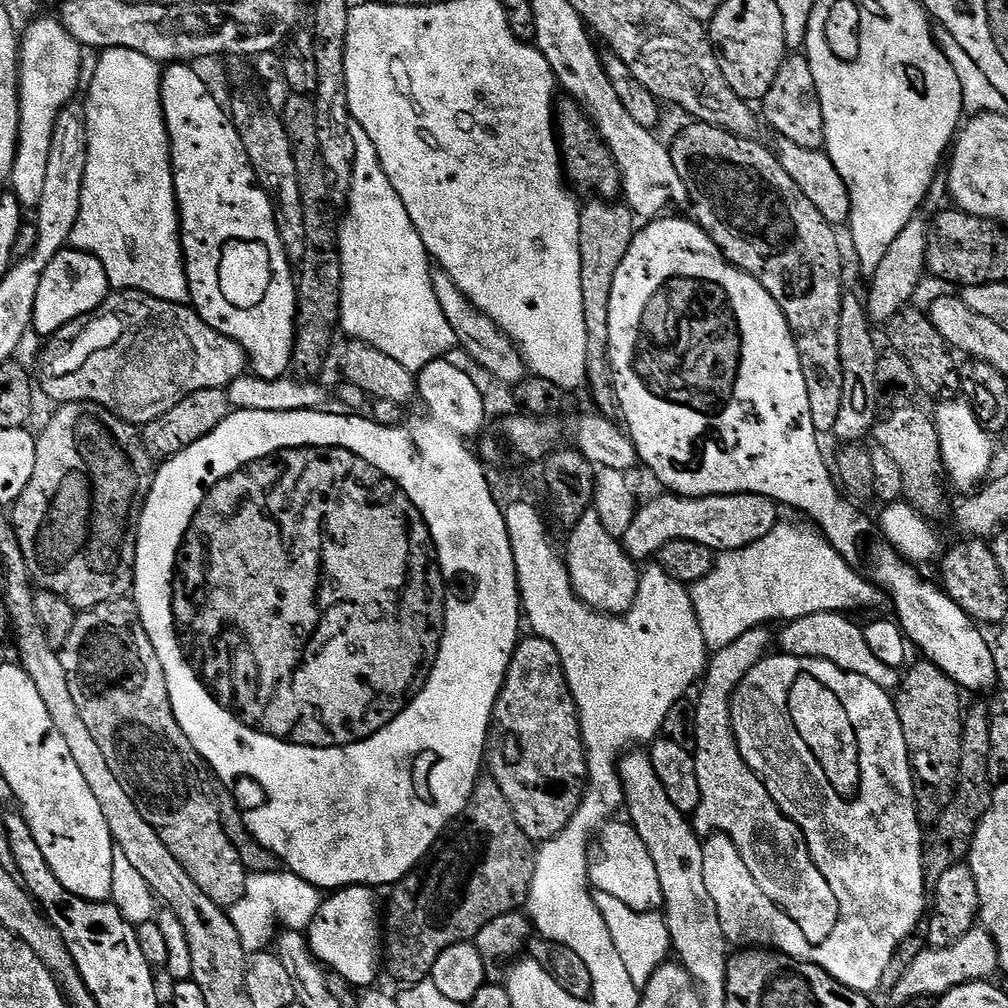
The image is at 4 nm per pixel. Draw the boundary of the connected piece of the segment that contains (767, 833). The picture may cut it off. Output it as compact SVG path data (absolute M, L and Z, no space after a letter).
M764 626L746 630L746 634L734 638L730 646L715 649L705 667L702 677L704 689L696 704L696 716L694 714L694 759L700 801L690 824L701 837L720 833L731 838L762 894L770 902L774 902L770 894L774 894L774 886L780 888L776 876L778 870L784 870L776 868L778 862L786 866L794 856L805 856L808 845L804 843L799 828L791 818L782 813L768 814L768 800L772 796L742 758L740 747L736 745L736 732L732 727L732 693L757 662L769 655L768 643L771 640L773 643L774 636L768 631Z

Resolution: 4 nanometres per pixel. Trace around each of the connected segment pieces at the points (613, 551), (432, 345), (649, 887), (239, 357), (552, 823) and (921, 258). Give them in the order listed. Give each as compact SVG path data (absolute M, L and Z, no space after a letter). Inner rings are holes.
M585 510L580 515L580 521L567 533L568 536L568 556L566 563L568 566L568 577L572 580L572 588L576 591L576 597L589 608L605 614L623 614L628 612L638 594L640 585L641 569L637 561L630 559L624 552L624 545L619 539L610 534L606 534L606 528L598 518L595 510Z
M357 134L354 138L354 162L352 163L352 185L348 187L348 195L346 197L348 203L348 217L342 220L339 225L340 229L340 269L342 270L342 286L340 287L340 322L339 327L344 328L344 336L353 340L361 340L370 346L374 346L378 350L382 350L382 354L386 354L390 358L394 358L394 362L400 362L402 366L406 366L408 371L416 374L427 366L428 363L434 363L435 360L447 357L451 348L457 347L456 335L450 326L450 322L446 322L446 314L442 314L442 306L438 306L438 298L432 289L432 275L430 273L430 257L426 246L422 242L422 238L418 234L418 230L414 226L414 222L410 222L410 214L406 214L406 206L402 206L402 198L398 198L398 194L394 190L394 186L380 165L378 154L374 150L374 142L370 142L370 138L363 134Z
M609 819L605 823L595 841L594 855L590 860L591 887L597 892L618 898L634 911L655 912L664 903L662 884L658 882L658 866L654 866L654 858L650 858L646 842L638 838L631 823L616 819Z
M116 290L104 299L98 311L83 325L84 329L69 342L68 348L64 348L57 354L53 360L48 360L38 372L38 388L41 393L44 392L50 399L56 400L57 405L62 404L97 404L102 406L108 412L113 412L118 418L122 418L128 424L143 426L154 422L154 418L162 418L166 410L174 410L182 398L194 394L198 390L214 390L215 388L227 389L229 384L233 384L239 376L245 375L249 367L248 356L244 352L244 347L230 338L226 334L218 334L210 325L200 317L195 308L187 303L175 304L166 302L160 296L147 296L145 292L133 292L131 290Z
M532 634L521 639L516 645L516 653L504 675L504 685L496 700L494 731L486 748L486 768L491 779L502 790L512 807L512 815L524 830L524 835L532 842L553 840L568 825L569 816L576 813L580 799L584 796L588 775L588 757L584 750L584 740L580 737L580 717L576 714L576 703L568 690L564 669L556 647Z
M913 216L910 223L898 234L898 238L894 238L890 250L886 250L886 258L882 258L875 272L871 273L872 285L868 288L868 300L866 296L866 311L869 321L877 325L887 325L902 309L909 307L913 303L912 295L915 294L920 279L926 276L930 224L927 219L924 221L922 216Z

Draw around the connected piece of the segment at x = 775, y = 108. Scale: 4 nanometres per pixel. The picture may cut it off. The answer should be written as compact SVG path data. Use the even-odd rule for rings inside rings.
M788 54L785 55L782 66L778 70L778 74L774 78L774 86L770 86L768 93L764 95L762 101L762 107L764 107L764 116L762 112L762 120L769 124L777 133L775 134L781 140L789 140L794 142L794 146L806 146L806 150L821 150L824 148L824 119L822 118L822 106L820 105L820 99L818 98L818 90L814 86L814 76L810 74L810 62L808 57L803 54Z

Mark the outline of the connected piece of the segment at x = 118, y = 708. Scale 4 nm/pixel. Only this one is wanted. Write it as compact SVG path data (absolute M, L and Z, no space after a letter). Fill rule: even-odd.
M121 598L81 611L74 622L74 630L70 630L70 638L59 649L58 655L63 668L70 670L70 698L74 700L82 722L86 722L110 770L128 792L145 822L156 828L172 857L215 904L235 904L244 895L246 871L238 850L223 832L215 798L217 785L212 784L213 773L176 720L162 662L158 662L158 654L154 654L154 646L142 626L135 603Z

